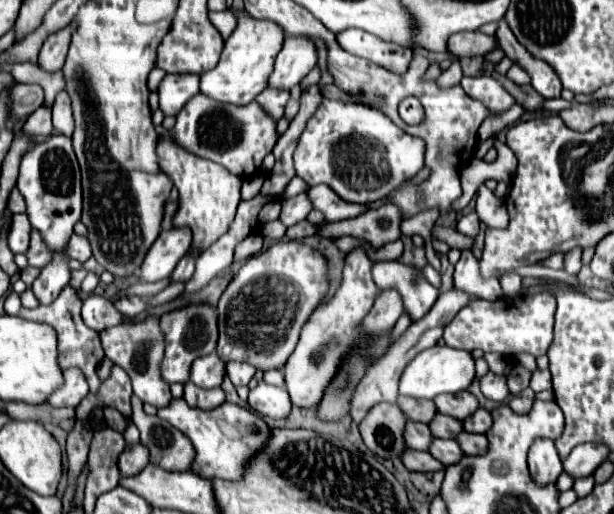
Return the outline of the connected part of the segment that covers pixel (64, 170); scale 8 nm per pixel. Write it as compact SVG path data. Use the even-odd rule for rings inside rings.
M52 136L34 148L30 148L22 156L20 174L16 182L20 194L26 200L26 216L30 220L30 226L40 232L46 246L52 250L52 260L46 264L40 272L40 276L34 280L32 290L40 304L52 302L62 288L70 284L72 270L68 266L68 242L74 234L76 222L82 218L82 186L80 186L80 168L76 154L72 150L72 140L68 136Z

